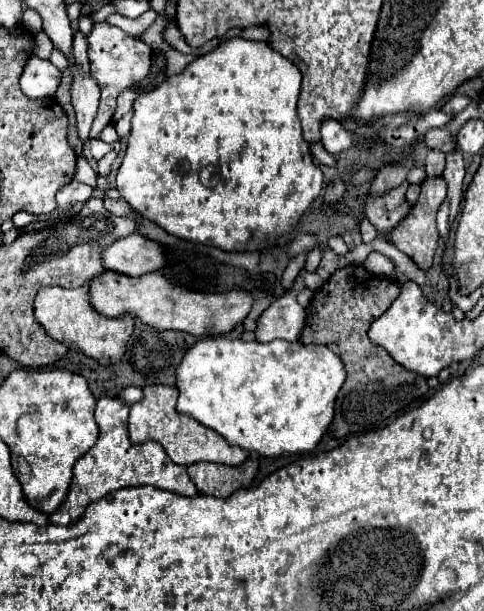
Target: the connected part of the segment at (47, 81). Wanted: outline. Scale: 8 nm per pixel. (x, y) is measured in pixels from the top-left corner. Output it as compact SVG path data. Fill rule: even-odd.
M32 55L20 77L22 93L30 99L54 97L60 85L60 71L48 61Z

